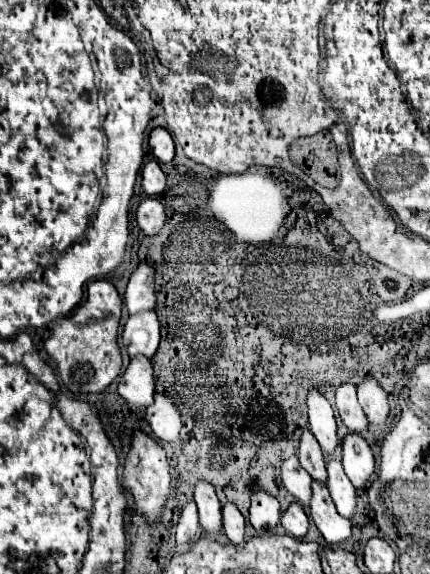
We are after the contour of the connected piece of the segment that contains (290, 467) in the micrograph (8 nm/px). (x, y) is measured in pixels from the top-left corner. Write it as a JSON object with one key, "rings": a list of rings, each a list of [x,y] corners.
{"rings":[[[289,457],[281,463],[281,477],[285,489],[297,497],[301,505],[309,505],[309,485],[311,485],[311,475],[301,467],[297,457]]]}

